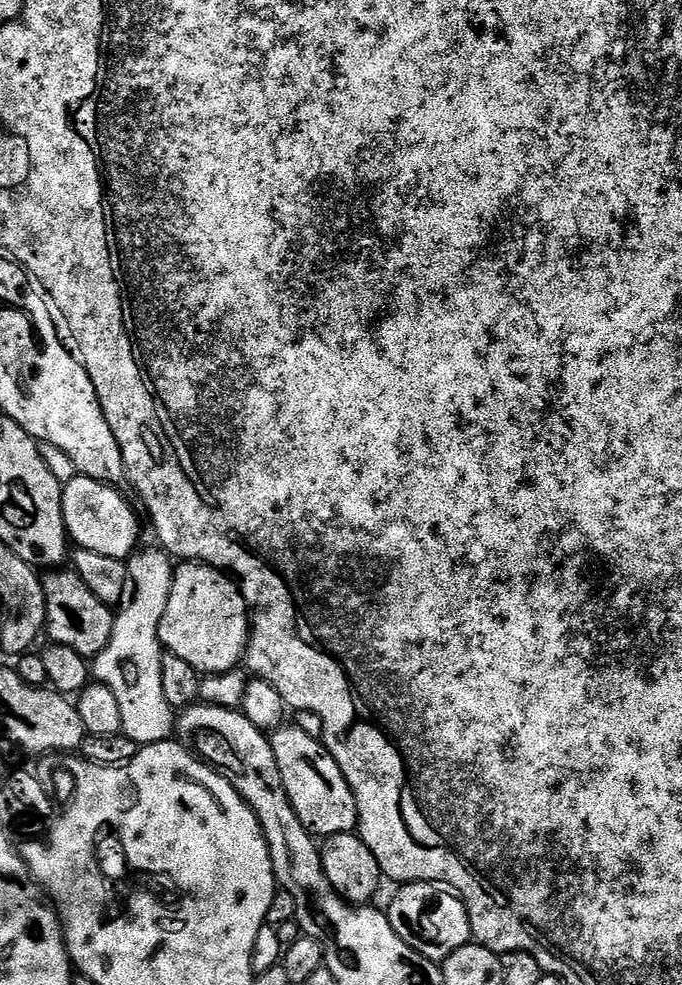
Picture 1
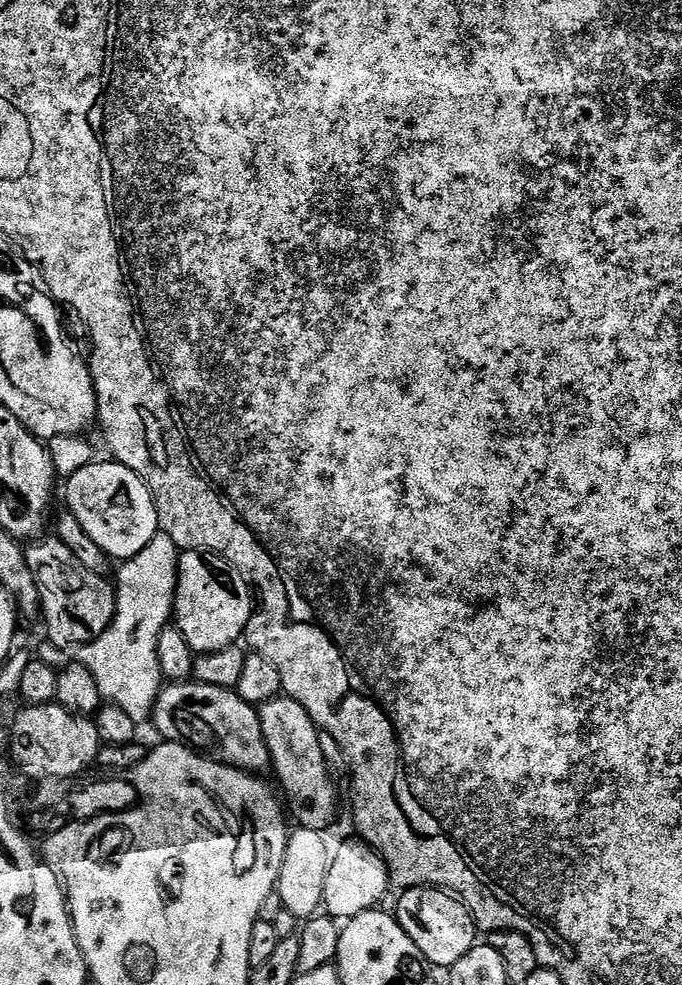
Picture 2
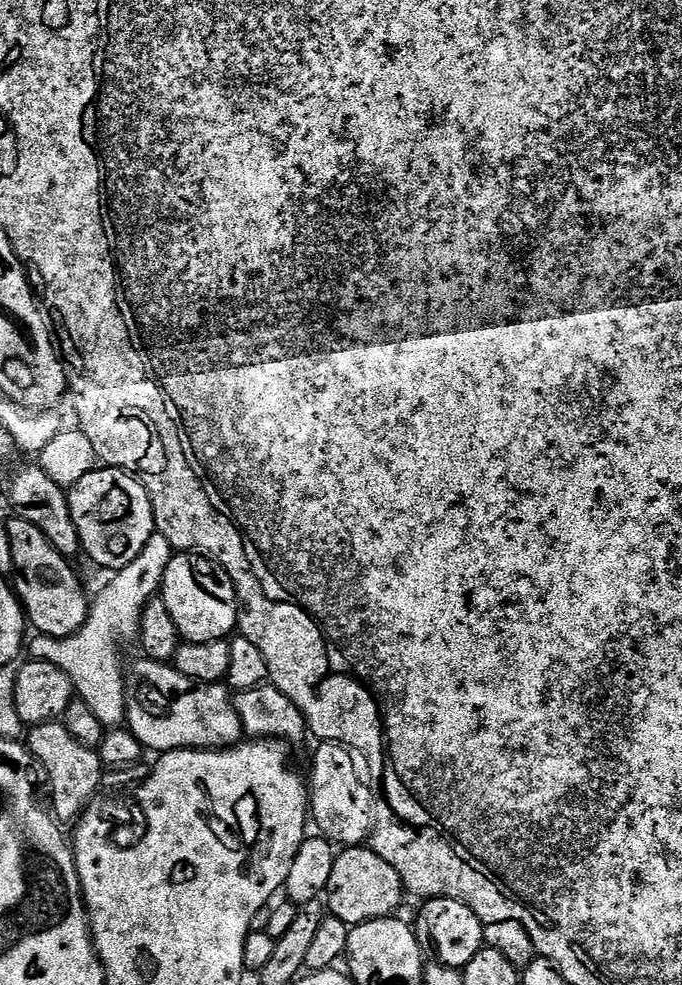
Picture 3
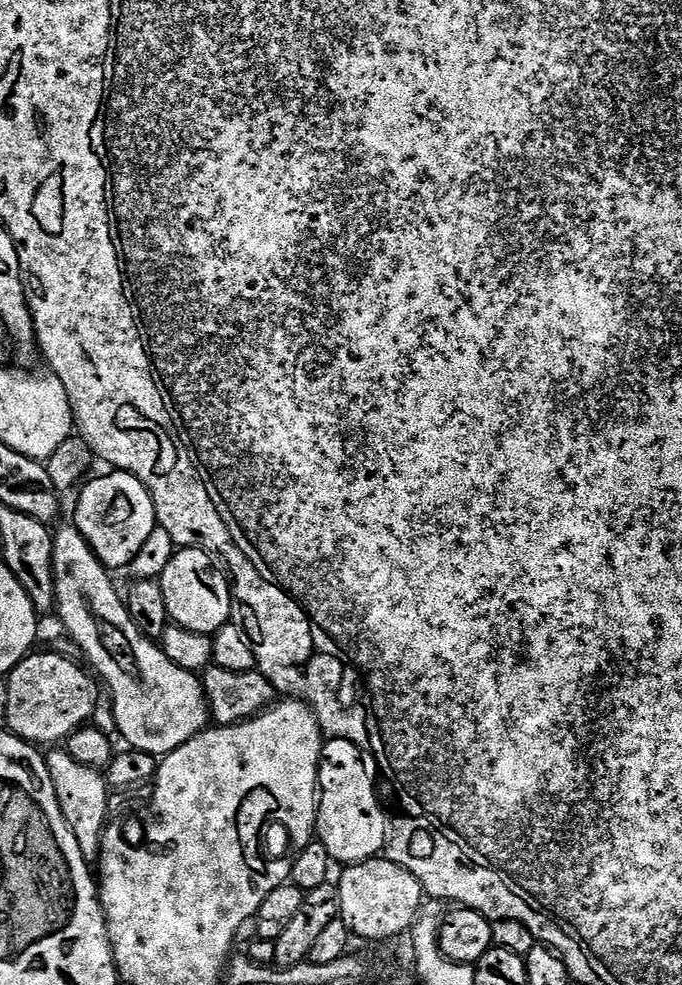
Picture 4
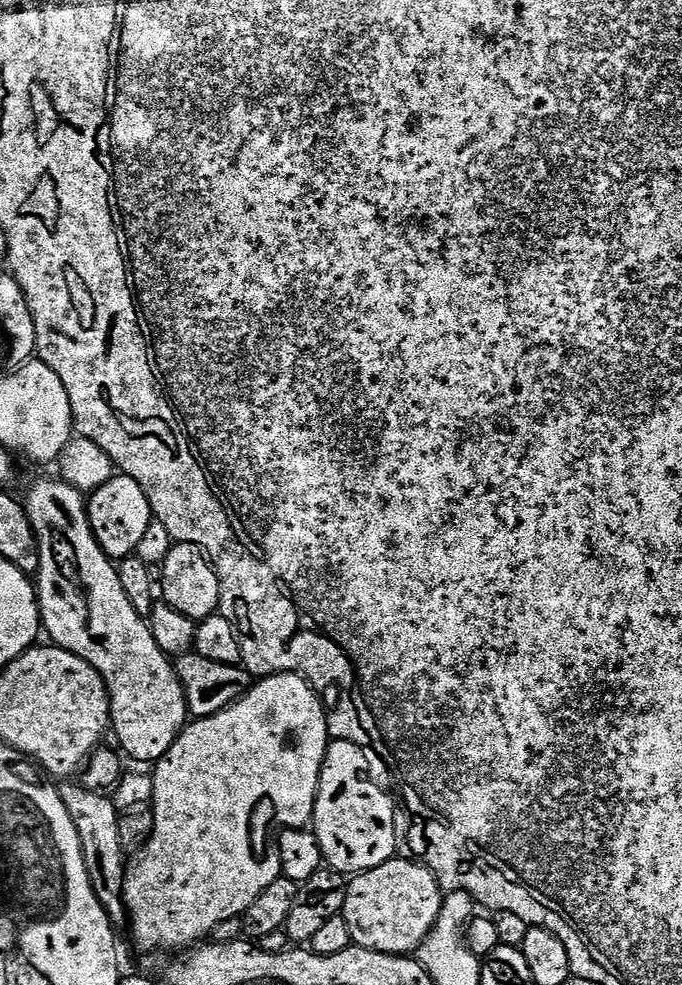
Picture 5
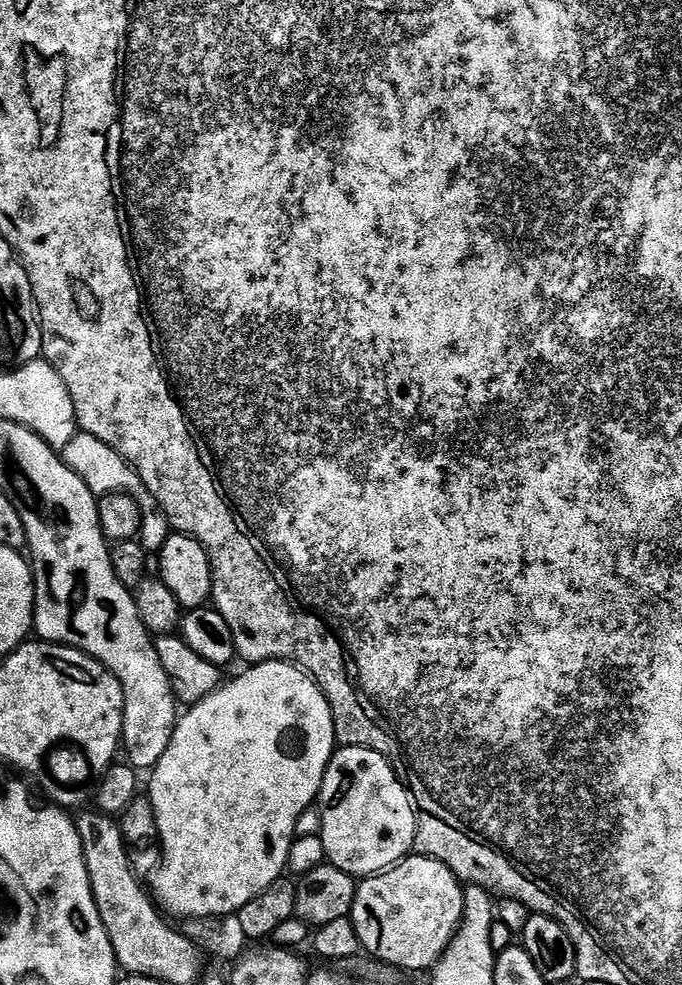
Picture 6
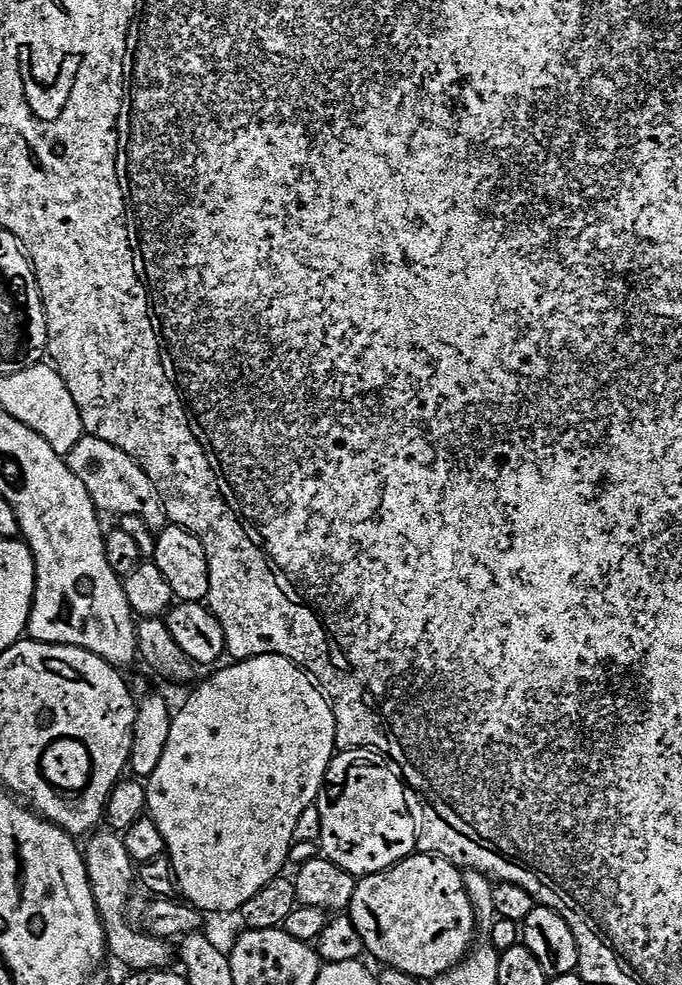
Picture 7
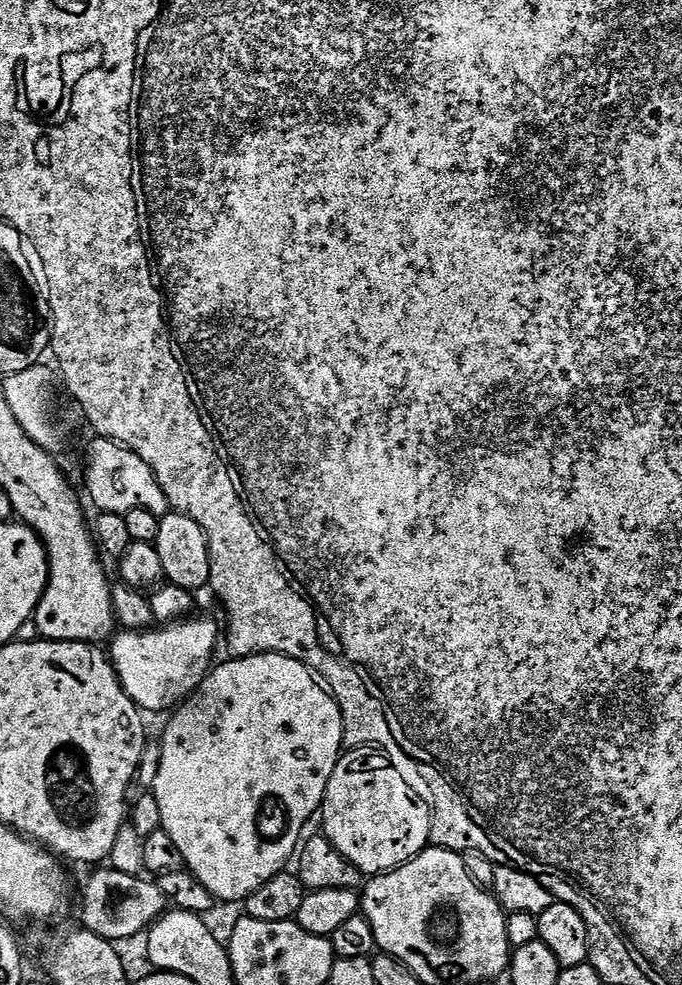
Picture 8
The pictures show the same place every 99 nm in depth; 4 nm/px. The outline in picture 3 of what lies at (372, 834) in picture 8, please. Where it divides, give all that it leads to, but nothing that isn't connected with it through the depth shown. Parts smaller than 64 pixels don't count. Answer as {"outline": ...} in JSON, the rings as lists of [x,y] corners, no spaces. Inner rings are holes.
{"outline":[[[322,742],[316,747],[312,768],[308,773],[309,807],[313,823],[315,827],[317,824],[317,831],[331,843],[357,847],[369,839],[373,829],[371,787],[363,780],[361,771],[359,774],[355,755],[344,745]]]}

